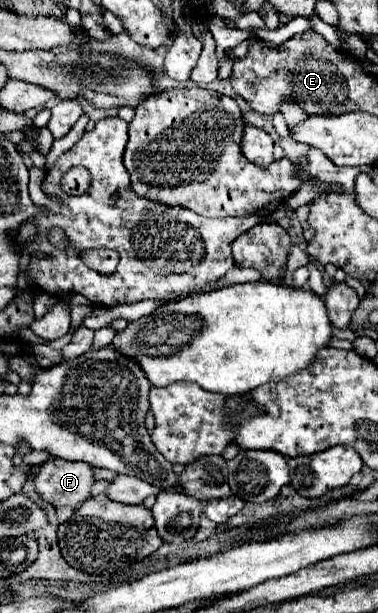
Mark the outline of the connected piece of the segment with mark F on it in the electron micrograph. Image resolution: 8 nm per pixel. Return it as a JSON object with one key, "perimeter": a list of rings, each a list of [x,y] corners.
{"perimeter":[[[62,458],[48,460],[34,476],[36,490],[56,508],[78,508],[90,498],[90,488],[96,482],[94,470],[96,468],[86,466],[86,462],[66,462]]]}

